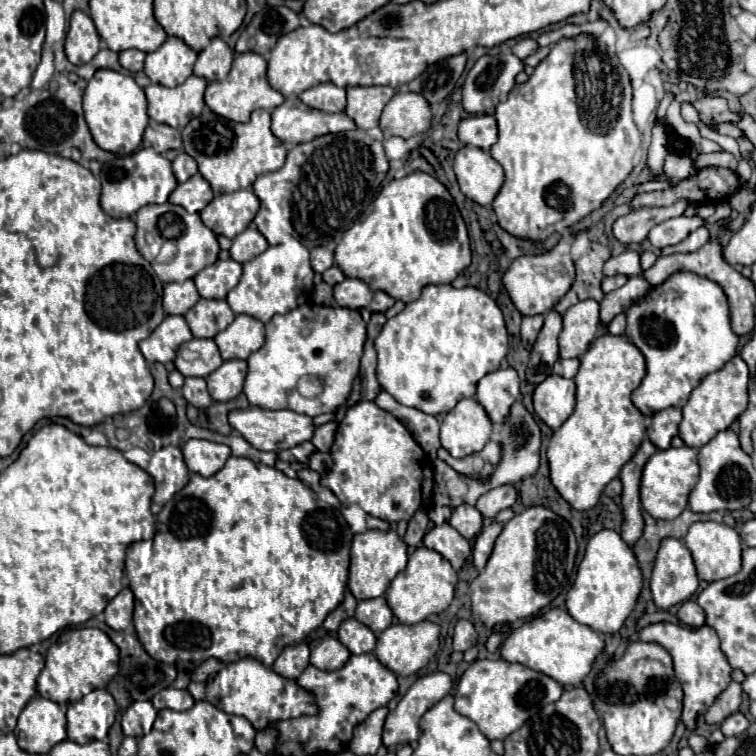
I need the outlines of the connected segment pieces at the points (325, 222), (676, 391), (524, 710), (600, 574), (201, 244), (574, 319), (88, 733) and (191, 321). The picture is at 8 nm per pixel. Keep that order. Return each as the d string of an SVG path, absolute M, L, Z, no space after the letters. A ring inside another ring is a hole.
M360 128L296 144L288 150L286 164L280 170L256 178L254 192L262 204L254 224L272 246L280 244L282 232L300 238L308 248L338 242L374 200L386 172L388 160L382 144Z
M676 272L626 310L626 336L646 356L646 376L632 392L634 406L652 416L664 408L682 408L698 382L720 370L736 352L738 336L730 328L728 302L720 286L692 272Z
M476 660L458 682L454 710L476 722L488 740L504 740L516 732L530 716L556 702L560 694L562 686L556 680L522 664L510 664L506 660Z
M602 530L588 540L586 554L578 566L574 586L566 596L570 616L602 634L616 634L634 610L642 590L642 574L632 548L614 530Z
M166 202L166 204L148 204L148 206L142 206L136 212L134 222L138 226L136 248L152 264L154 272L158 274L158 278L162 282L184 282L188 278L194 278L200 270L204 270L206 266L210 266L218 260L220 246L218 246L216 234L208 226L202 224L200 214L190 214L182 206L174 206L170 202ZM166 240L174 242L176 256L170 262L160 264L160 262L156 262L156 256L160 254L160 248Z
M584 300L570 306L562 316L562 332L558 336L560 358L580 358L598 330L598 302Z
M104 688L92 690L82 700L68 706L68 738L76 744L108 740L108 730L116 718L116 702Z
M200 298L198 304L186 312L184 318L194 338L214 338L234 320L234 312L226 300Z

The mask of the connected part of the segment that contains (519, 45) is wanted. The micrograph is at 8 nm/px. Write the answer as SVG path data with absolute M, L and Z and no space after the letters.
M522 38L512 46L512 54L516 54L518 58L526 58L530 54L534 54L538 48L538 44L532 38Z

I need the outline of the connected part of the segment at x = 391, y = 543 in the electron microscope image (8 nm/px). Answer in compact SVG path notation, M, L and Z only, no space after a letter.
M366 530L362 534L354 534L350 548L348 588L356 600L384 596L396 574L406 568L406 562L408 562L408 546L398 536L396 530Z

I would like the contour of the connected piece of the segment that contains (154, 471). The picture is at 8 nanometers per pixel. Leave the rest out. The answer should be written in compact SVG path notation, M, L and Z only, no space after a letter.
M164 446L150 458L146 472L154 478L156 492L152 500L164 506L178 490L188 484L190 470L184 464L182 450L178 446Z

